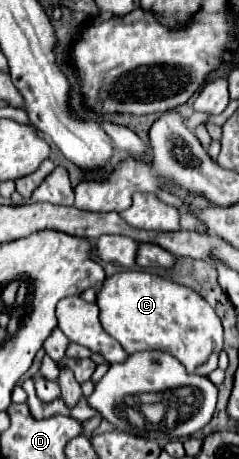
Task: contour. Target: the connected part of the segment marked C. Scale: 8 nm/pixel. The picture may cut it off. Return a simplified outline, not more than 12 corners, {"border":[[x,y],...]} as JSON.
{"border":[[120,272],[100,322],[128,354],[218,368],[222,324],[194,290]]}

